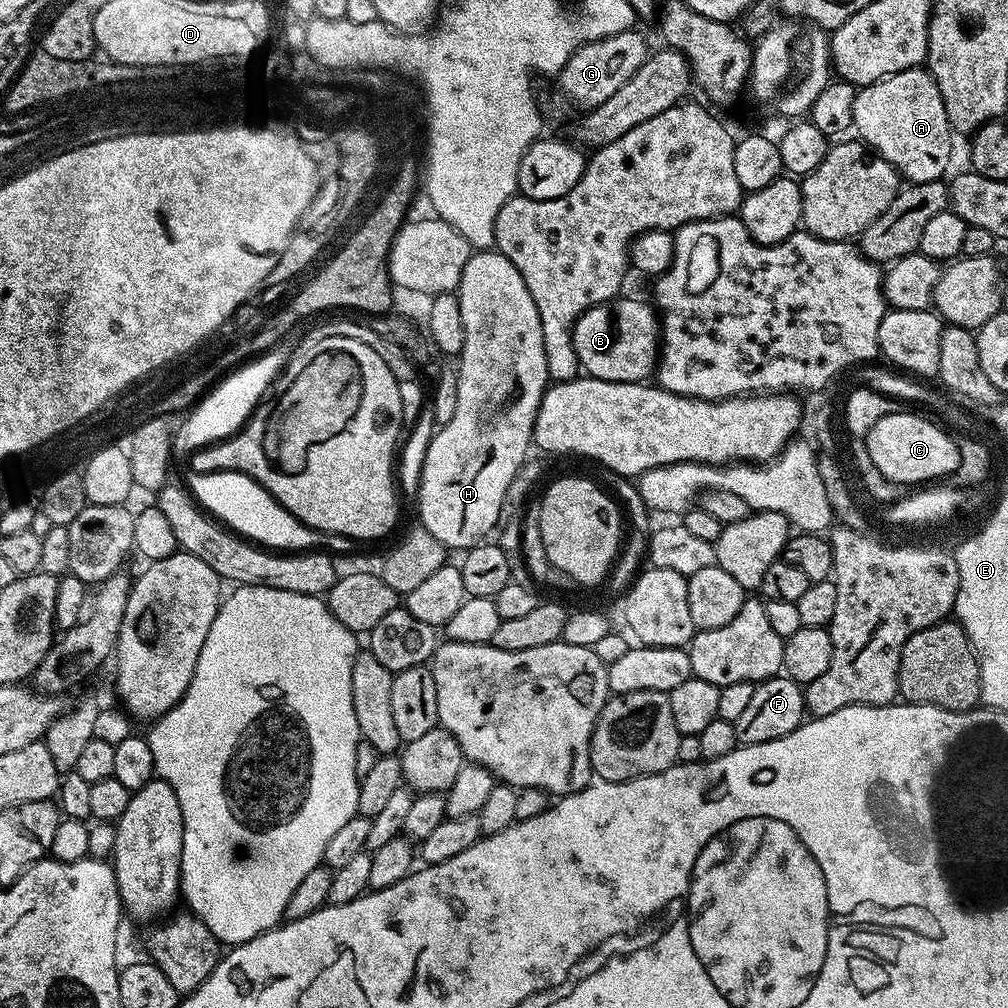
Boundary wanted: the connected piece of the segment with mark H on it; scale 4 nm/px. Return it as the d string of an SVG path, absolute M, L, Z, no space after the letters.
M495 250L473 251L462 270L458 295L464 331L458 357L460 368L455 369L458 406L454 406L454 418L435 429L426 450L418 493L419 523L448 550L467 550L481 543L487 537L484 535L500 524L499 511L504 507L504 495L529 455L528 444L530 448L533 443L532 427L538 406L544 391L550 387L546 346L542 342L542 318L538 318L538 306L534 306L534 298L530 298L530 290L514 262Z

